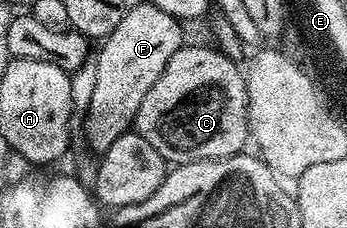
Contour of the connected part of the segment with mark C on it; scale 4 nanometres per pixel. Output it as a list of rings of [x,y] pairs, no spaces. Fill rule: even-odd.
[[[182,45],[181,50],[167,60],[163,76],[151,84],[151,92],[143,96],[143,104],[137,109],[136,133],[141,134],[166,163],[229,158],[242,153],[250,141],[249,93],[242,67],[209,46]]]

